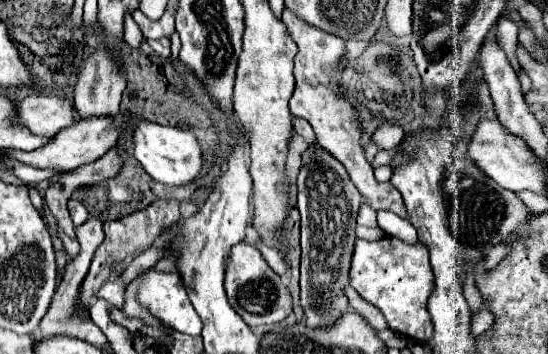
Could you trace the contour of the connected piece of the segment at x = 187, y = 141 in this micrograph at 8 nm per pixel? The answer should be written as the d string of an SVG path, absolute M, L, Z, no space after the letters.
M135 118L133 122L133 156L141 162L141 166L147 170L147 174L153 180L159 180L167 186L193 182L203 164L201 148L191 132L181 130L181 128L161 126L147 118Z

